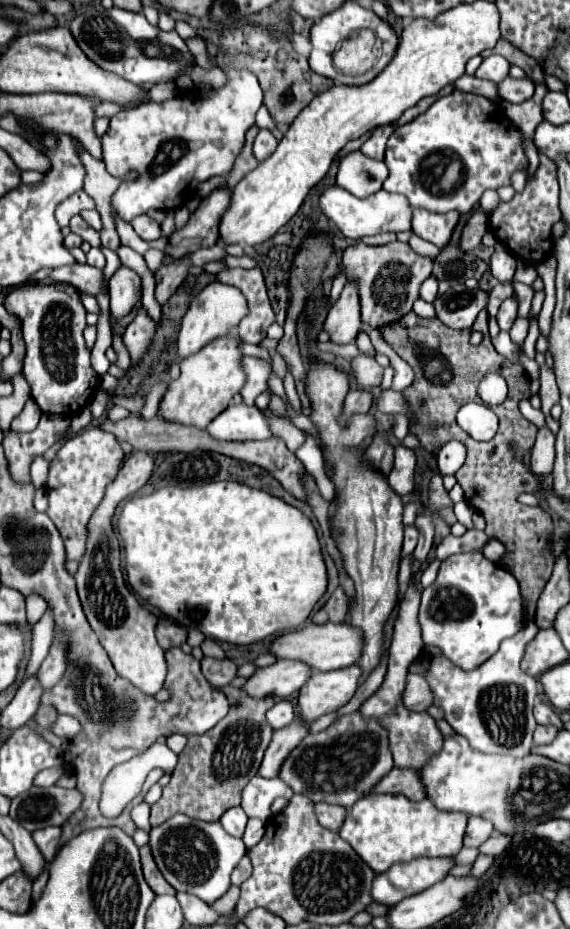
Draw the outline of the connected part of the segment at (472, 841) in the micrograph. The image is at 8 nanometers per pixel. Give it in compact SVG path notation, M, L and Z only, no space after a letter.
M469 817L463 845L465 847L479 847L491 837L491 833L493 833L493 829L491 829L489 821L483 821L481 817Z

